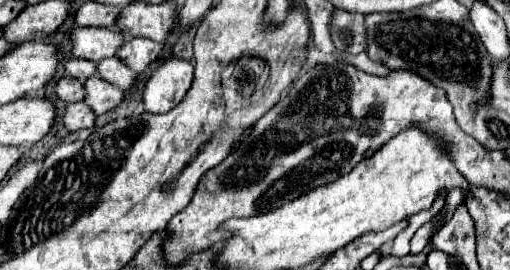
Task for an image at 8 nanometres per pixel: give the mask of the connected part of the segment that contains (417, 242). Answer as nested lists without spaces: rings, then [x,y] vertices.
[[[429,221],[427,224],[424,224],[417,230],[414,234],[413,238],[410,241],[410,253],[418,254],[420,253],[425,246],[428,244],[428,240],[430,237],[430,232],[434,225],[435,221]]]

